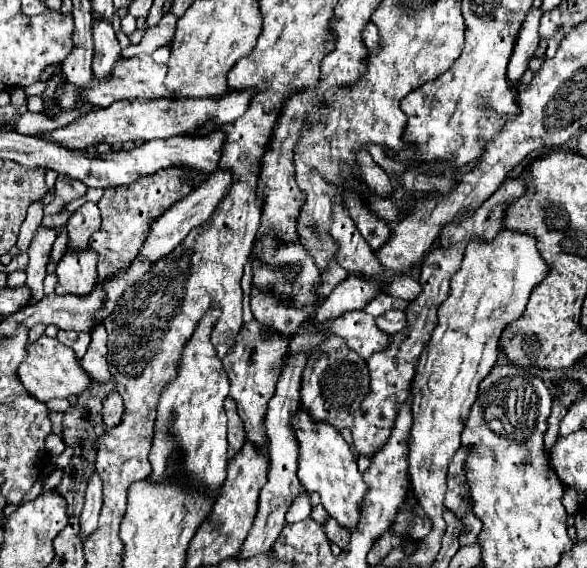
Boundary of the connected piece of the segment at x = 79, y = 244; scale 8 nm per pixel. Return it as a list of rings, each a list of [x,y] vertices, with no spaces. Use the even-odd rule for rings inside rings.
[[[84,203],[80,209],[76,209],[72,213],[72,217],[68,219],[66,227],[68,227],[68,237],[70,237],[70,249],[86,249],[88,247],[88,239],[90,235],[100,227],[102,217],[100,217],[100,209],[98,203]]]

